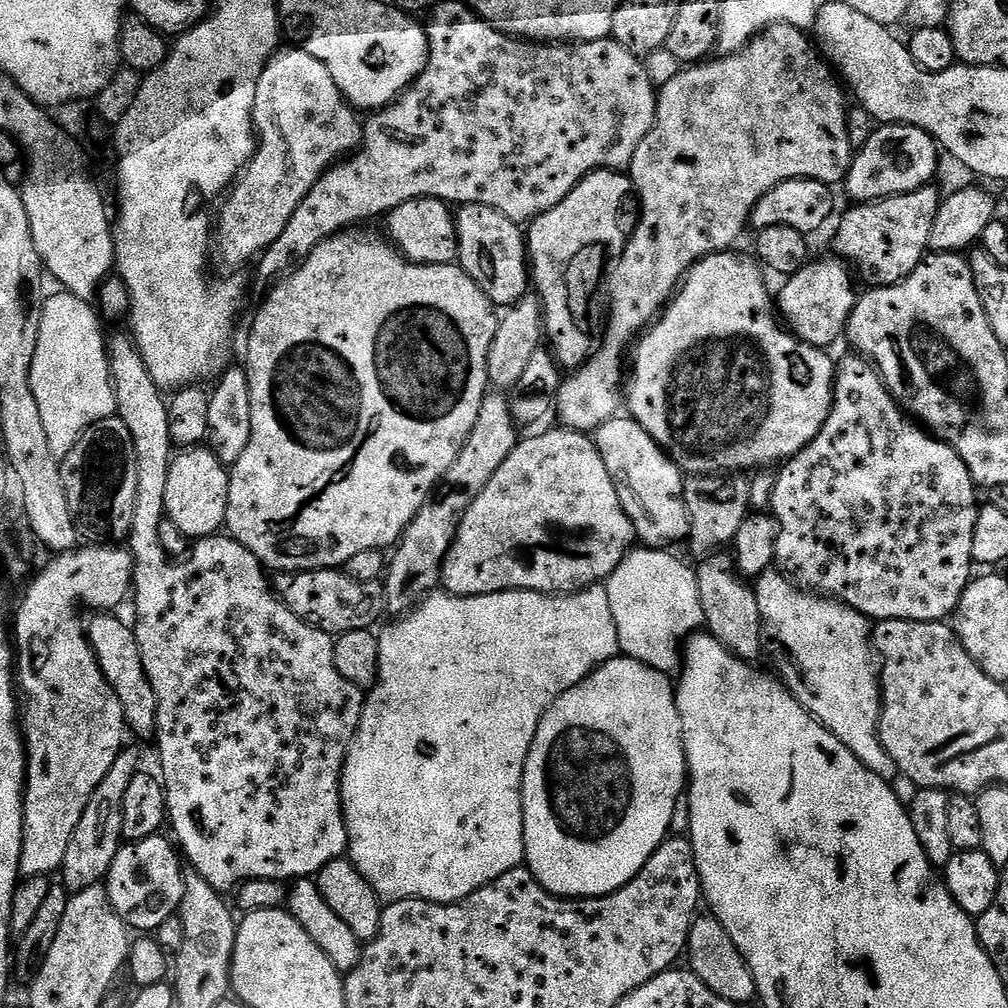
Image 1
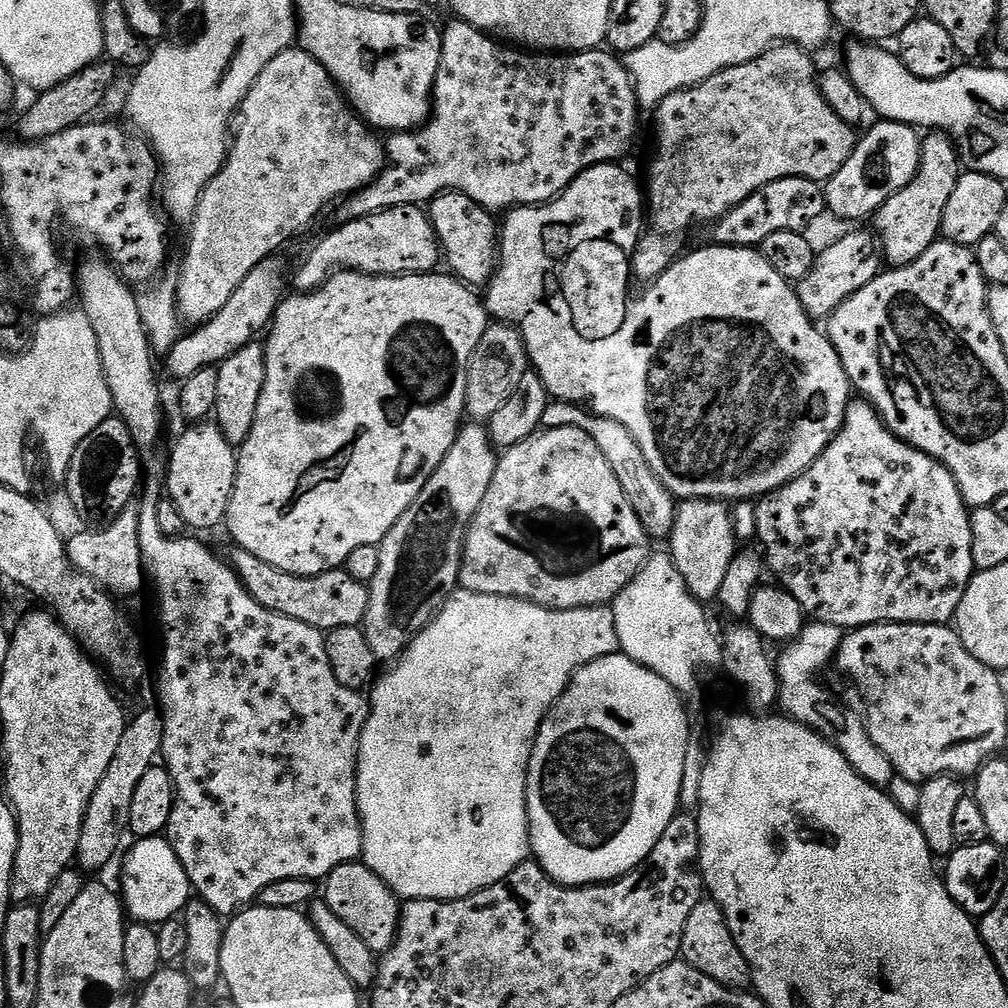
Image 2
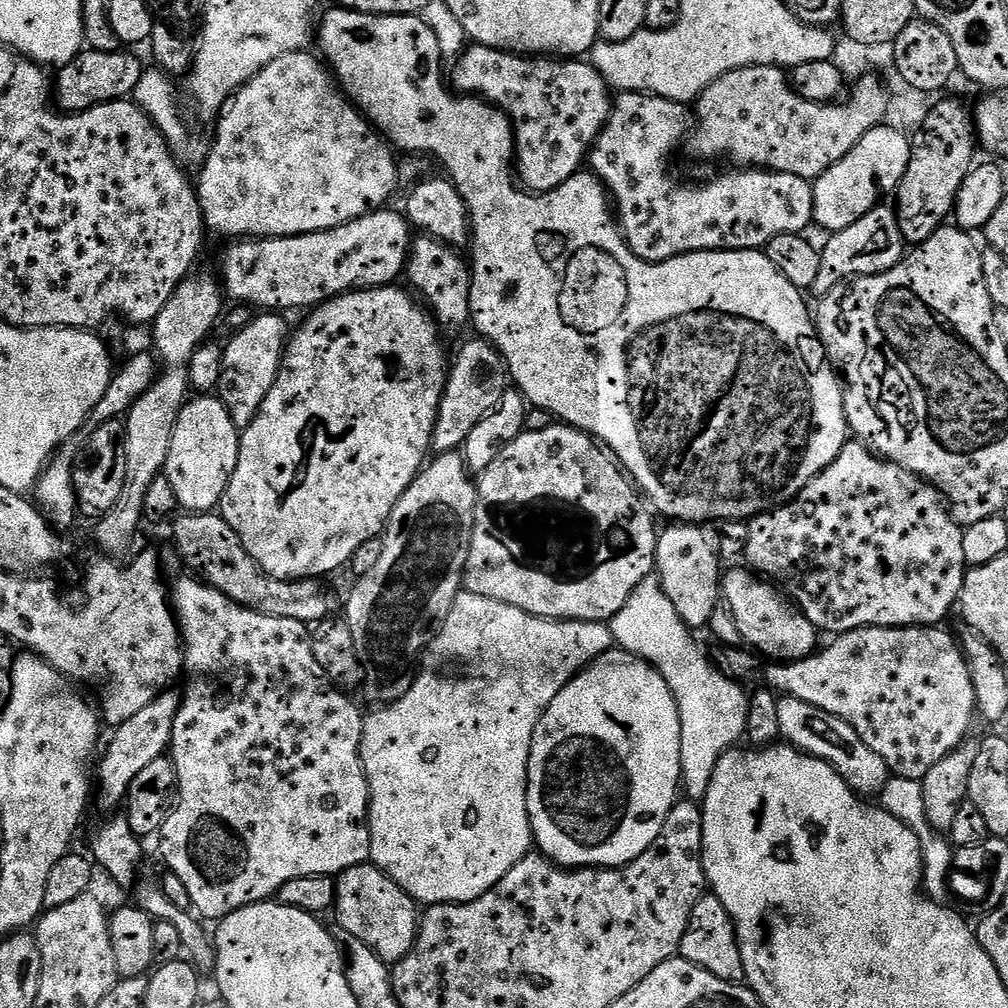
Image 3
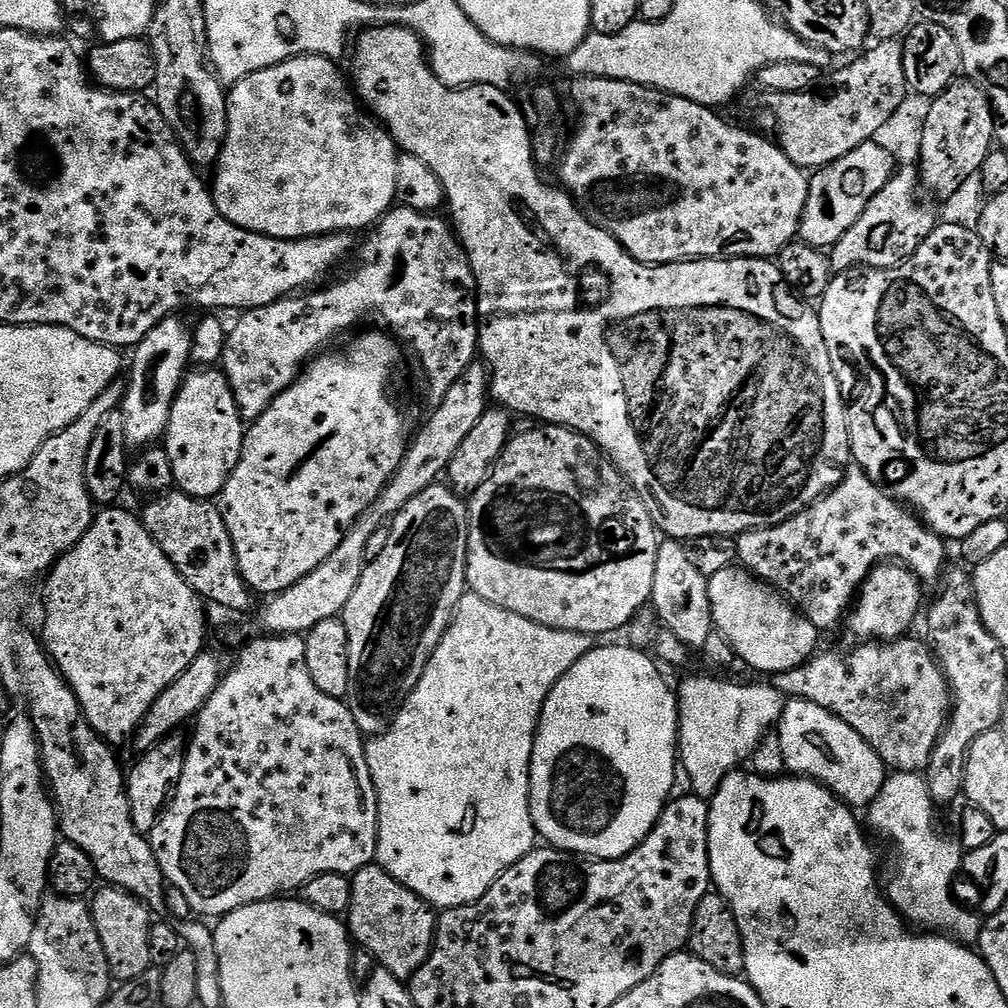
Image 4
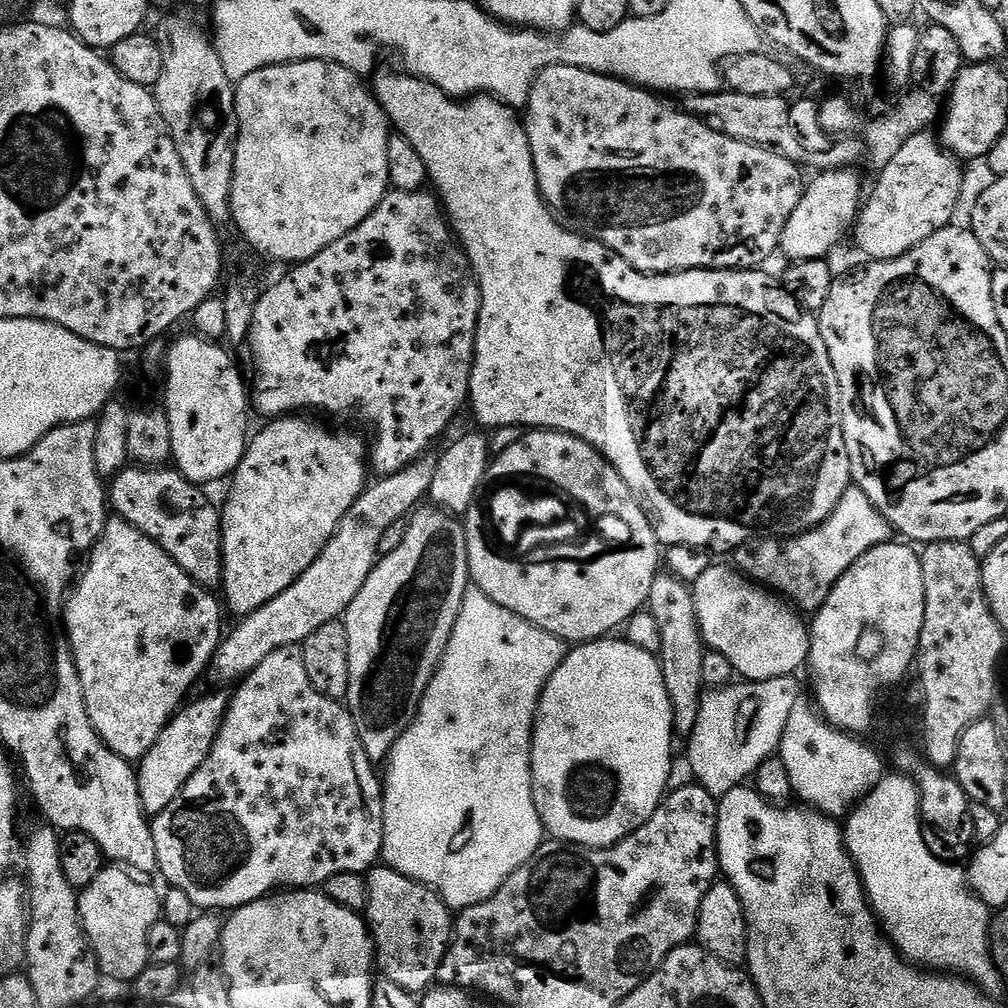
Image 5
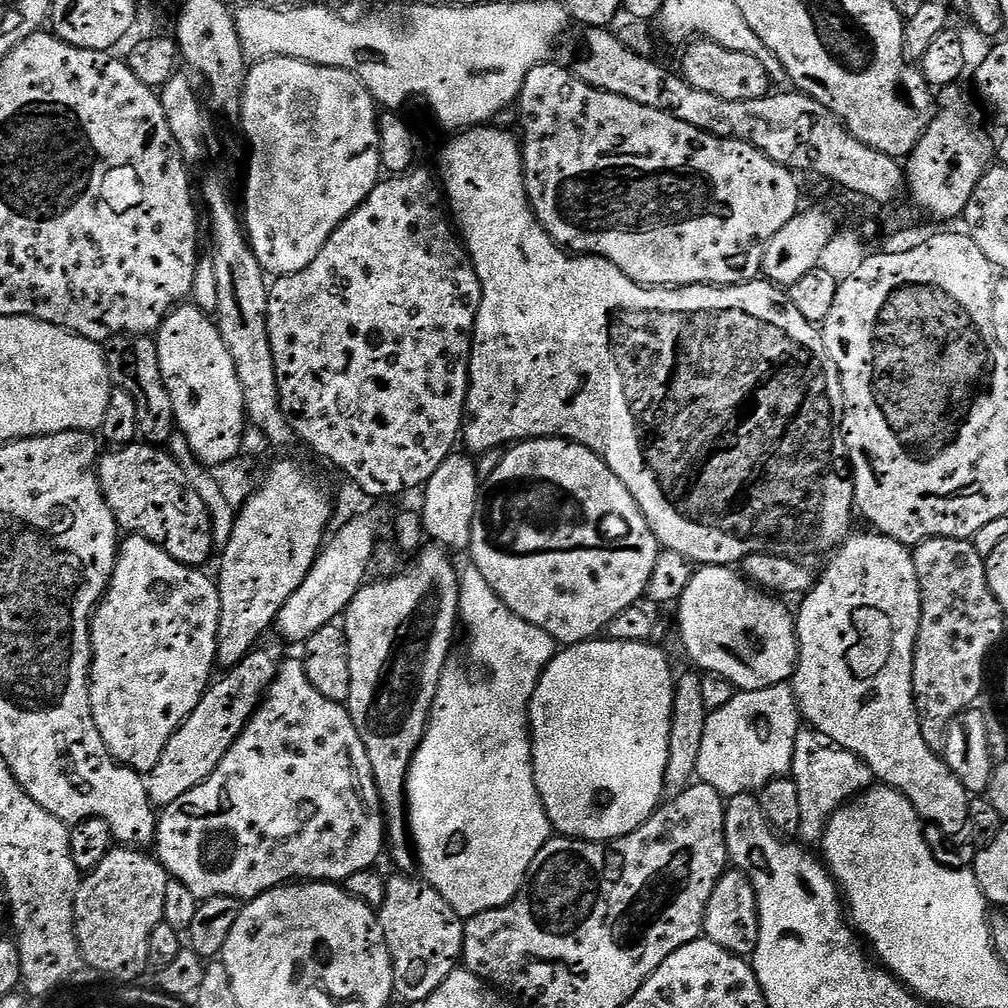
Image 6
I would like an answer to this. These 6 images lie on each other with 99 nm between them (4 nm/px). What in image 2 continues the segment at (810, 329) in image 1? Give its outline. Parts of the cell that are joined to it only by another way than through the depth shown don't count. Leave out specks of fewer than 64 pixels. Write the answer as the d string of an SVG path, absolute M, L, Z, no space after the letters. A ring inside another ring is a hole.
M875 231L848 232L841 240L834 241L825 252L823 249L817 255L810 274L798 281L795 290L809 318L824 322L834 314L834 310L838 310L838 306L842 306L842 302L846 302L846 298L858 294L862 286L874 282L885 264L884 249Z

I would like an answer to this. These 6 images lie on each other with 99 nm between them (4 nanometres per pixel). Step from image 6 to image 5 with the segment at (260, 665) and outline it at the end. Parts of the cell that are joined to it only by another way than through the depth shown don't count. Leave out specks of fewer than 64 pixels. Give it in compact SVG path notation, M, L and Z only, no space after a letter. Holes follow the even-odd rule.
M212 690L209 696L189 699L180 711L169 720L162 734L158 734L158 742L150 746L148 753L138 761L136 781L138 782L138 798L142 798L144 812L155 818L159 812L166 810L174 798L190 782L194 770L202 766L202 762L210 754L212 743L220 729L220 723L228 713L229 693L224 690Z

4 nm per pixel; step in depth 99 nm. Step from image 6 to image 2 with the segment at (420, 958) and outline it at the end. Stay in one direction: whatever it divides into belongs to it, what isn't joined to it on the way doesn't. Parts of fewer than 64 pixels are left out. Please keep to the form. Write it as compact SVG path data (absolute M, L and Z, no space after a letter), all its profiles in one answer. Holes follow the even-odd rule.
M363 862L338 866L323 881L322 898L330 906L330 910L334 910L334 914L338 914L338 918L342 918L342 922L346 922L346 926L350 926L350 930L354 930L354 934L358 934L358 938L362 938L362 942L370 946L372 952L383 954L390 950L400 929L402 901L390 890L390 886L386 886L386 882L382 882L382 878L378 878L378 874L374 874L374 870L367 868Z

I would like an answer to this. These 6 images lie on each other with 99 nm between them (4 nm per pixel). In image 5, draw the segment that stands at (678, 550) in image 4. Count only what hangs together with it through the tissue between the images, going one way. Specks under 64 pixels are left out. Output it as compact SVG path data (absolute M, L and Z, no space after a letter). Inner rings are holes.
M671 574L657 575L648 588L647 611L651 612L660 631L660 651L658 659L662 678L666 682L666 694L672 703L672 726L677 737L691 736L694 726L698 726L700 697L706 685L702 678L702 658L706 651L700 637L702 625L700 613L692 597L692 588Z

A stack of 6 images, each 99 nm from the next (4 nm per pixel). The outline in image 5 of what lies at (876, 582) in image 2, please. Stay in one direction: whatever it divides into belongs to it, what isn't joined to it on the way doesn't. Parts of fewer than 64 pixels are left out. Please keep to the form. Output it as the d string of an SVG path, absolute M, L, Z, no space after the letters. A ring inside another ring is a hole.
M850 486L826 522L801 536L764 538L751 547L737 548L734 564L763 587L787 598L797 609L815 614L826 598L830 598L830 590L834 590L838 578L842 578L842 574L846 574L862 554L874 550L879 544L889 543L893 536L890 522L882 518L874 502L870 502L860 488Z

